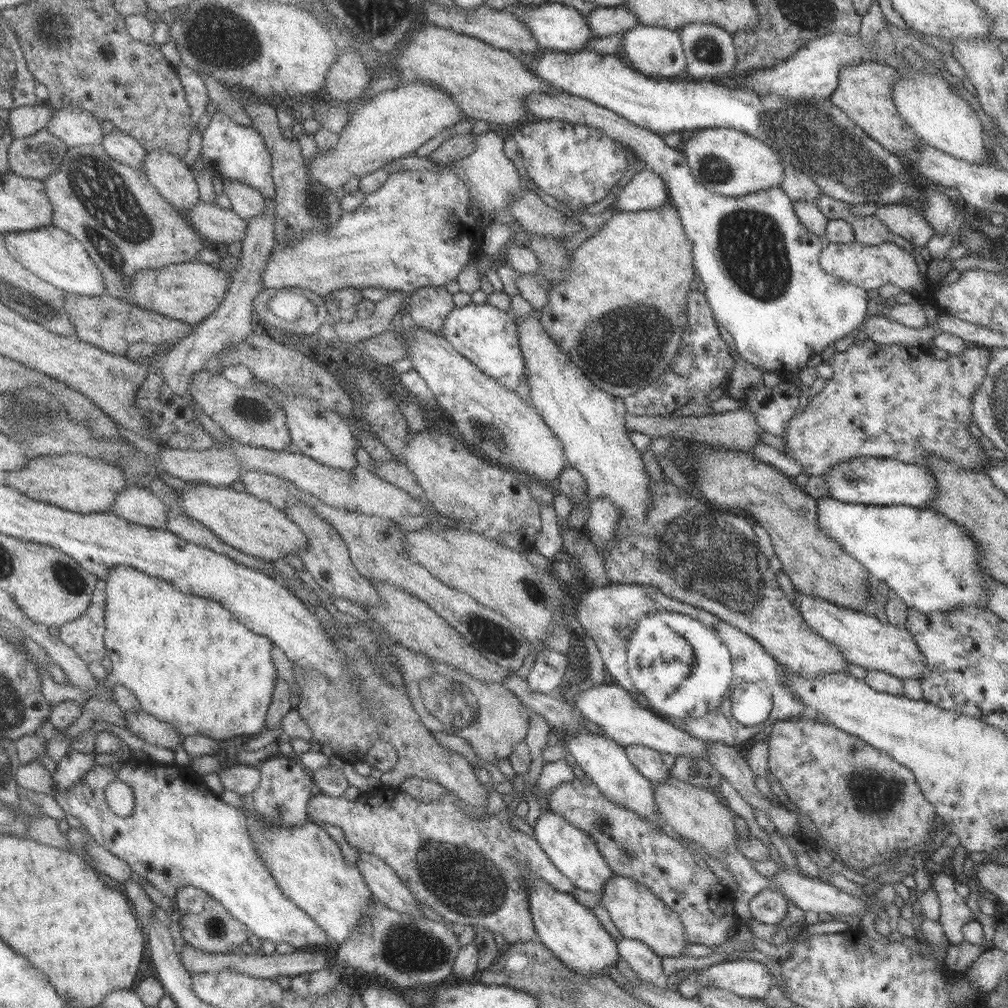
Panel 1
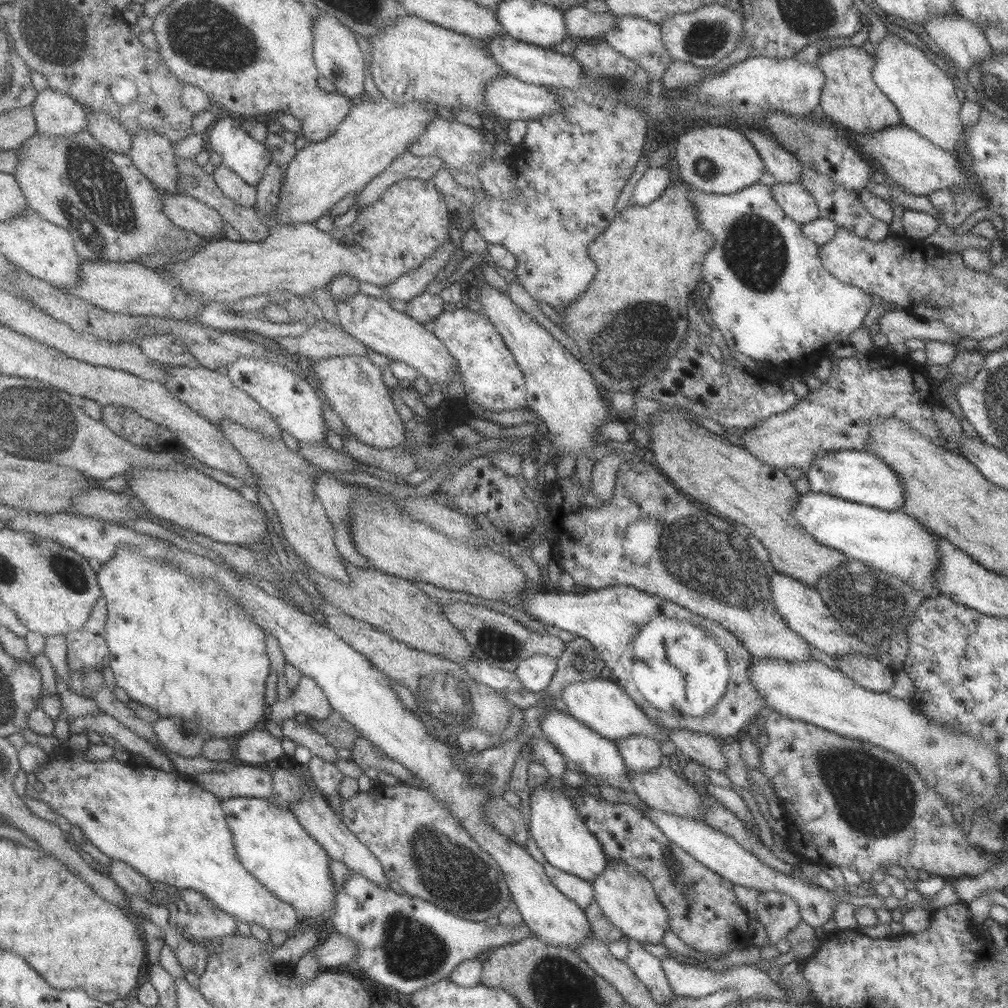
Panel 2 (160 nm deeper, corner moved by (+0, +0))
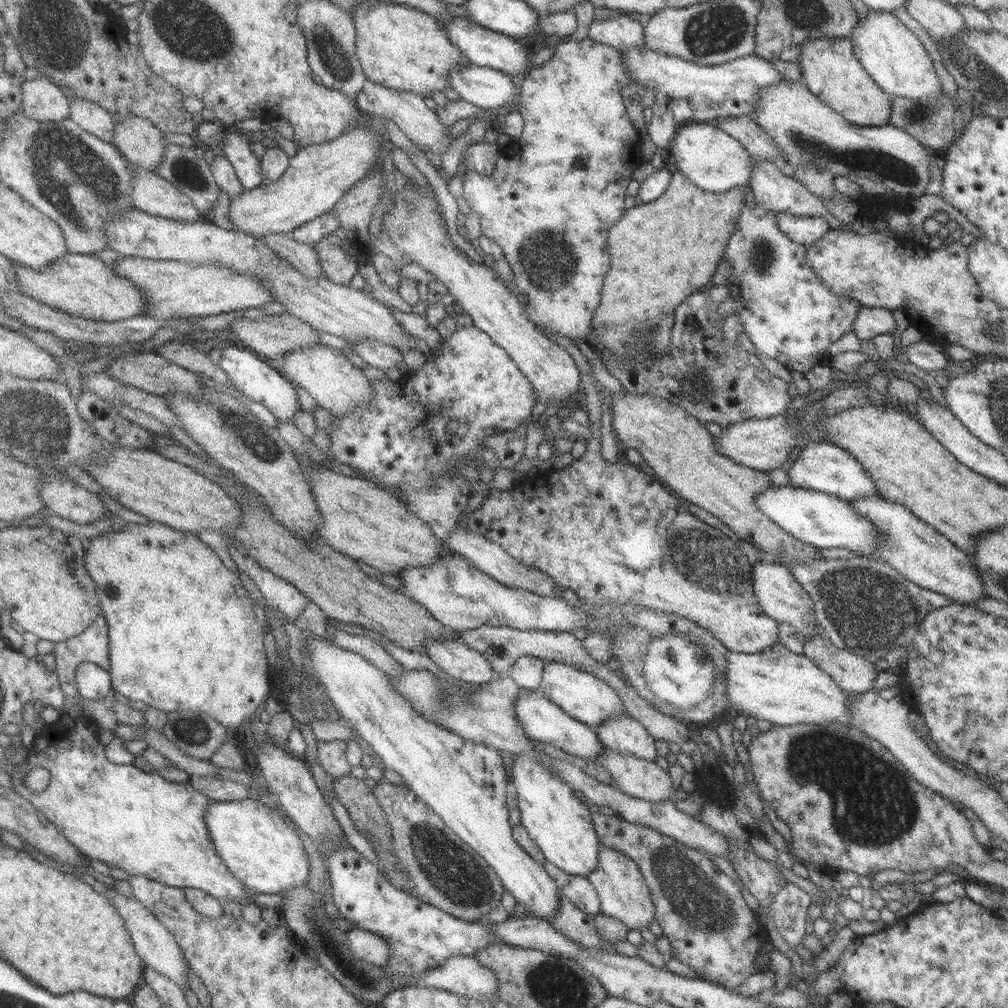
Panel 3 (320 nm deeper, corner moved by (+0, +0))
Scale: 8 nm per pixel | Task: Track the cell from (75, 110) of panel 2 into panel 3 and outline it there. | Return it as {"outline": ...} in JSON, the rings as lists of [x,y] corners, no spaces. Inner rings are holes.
{"outline":[[[48,76],[27,80],[24,84],[22,110],[33,119],[61,121],[70,119],[72,100],[62,92],[58,83]]]}

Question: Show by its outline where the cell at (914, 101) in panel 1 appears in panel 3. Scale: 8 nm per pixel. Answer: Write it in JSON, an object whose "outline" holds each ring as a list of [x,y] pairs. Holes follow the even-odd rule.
{"outline":[[[870,10],[852,29],[851,41],[856,58],[883,92],[920,103],[943,93],[938,75],[922,42],[894,13]]]}

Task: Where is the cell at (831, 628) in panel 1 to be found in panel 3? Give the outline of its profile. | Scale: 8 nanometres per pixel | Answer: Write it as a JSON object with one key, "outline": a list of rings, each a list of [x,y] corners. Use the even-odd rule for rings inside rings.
{"outline":[[[769,560],[752,564],[751,588],[753,588],[755,599],[766,615],[779,623],[788,622],[798,629],[806,640],[817,635],[813,627],[813,622],[817,624],[813,611],[814,601],[785,565]]]}

